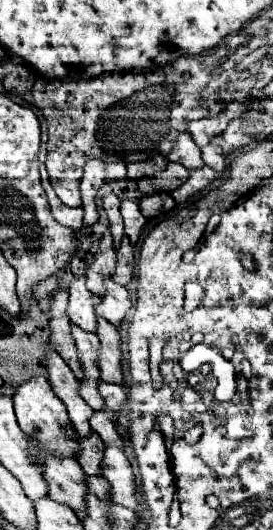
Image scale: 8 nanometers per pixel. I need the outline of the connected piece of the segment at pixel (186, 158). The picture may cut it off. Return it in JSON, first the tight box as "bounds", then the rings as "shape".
{"bounds":[167,133,203,169],"shape":[[[189,133],[179,135],[179,139],[175,143],[175,151],[171,155],[167,155],[167,159],[173,163],[181,163],[187,169],[201,169],[203,167],[201,149],[195,145],[195,141]]]}

